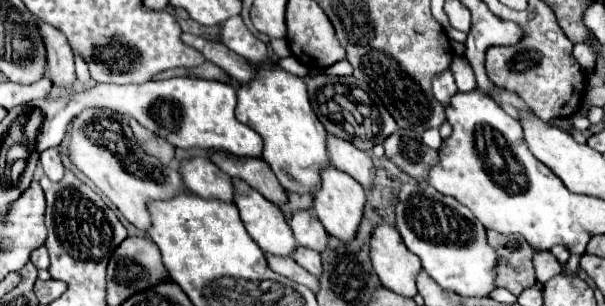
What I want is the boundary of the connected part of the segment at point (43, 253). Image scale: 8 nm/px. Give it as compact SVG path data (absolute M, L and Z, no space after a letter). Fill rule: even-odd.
M40 246L38 250L34 250L34 252L32 252L32 264L34 264L36 268L44 268L44 270L48 270L50 262L48 262L47 248L44 248L44 246Z

